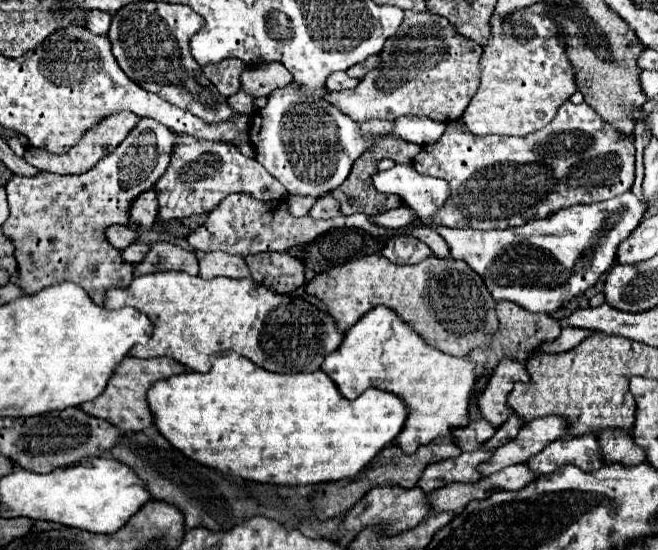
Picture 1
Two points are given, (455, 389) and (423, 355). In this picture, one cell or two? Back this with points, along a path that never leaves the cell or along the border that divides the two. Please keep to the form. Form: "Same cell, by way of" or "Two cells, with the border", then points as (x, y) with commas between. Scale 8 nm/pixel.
Same cell, by way of (443, 372)

